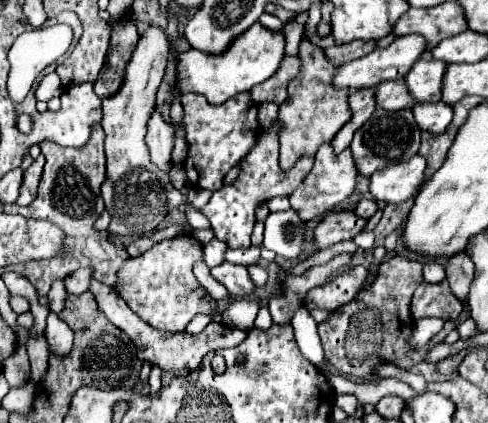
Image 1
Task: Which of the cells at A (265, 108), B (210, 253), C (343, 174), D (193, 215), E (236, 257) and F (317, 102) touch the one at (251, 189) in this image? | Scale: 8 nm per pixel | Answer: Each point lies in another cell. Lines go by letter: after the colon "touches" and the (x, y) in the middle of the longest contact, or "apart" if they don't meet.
A: touches (269, 128)
B: touches (222, 241)
C: touches (304, 178)
D: touches (206, 219)
E: touches (239, 248)
F: touches (278, 153)

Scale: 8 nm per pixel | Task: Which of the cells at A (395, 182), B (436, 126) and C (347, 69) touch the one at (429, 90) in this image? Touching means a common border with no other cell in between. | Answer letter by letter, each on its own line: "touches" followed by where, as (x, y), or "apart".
A: apart
B: touches (428, 101)
C: touches (412, 66)

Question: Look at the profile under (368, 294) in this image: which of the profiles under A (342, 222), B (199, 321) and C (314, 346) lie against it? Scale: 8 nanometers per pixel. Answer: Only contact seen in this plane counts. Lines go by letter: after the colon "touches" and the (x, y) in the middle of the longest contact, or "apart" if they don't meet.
A: apart
B: apart
C: touches (321, 342)

